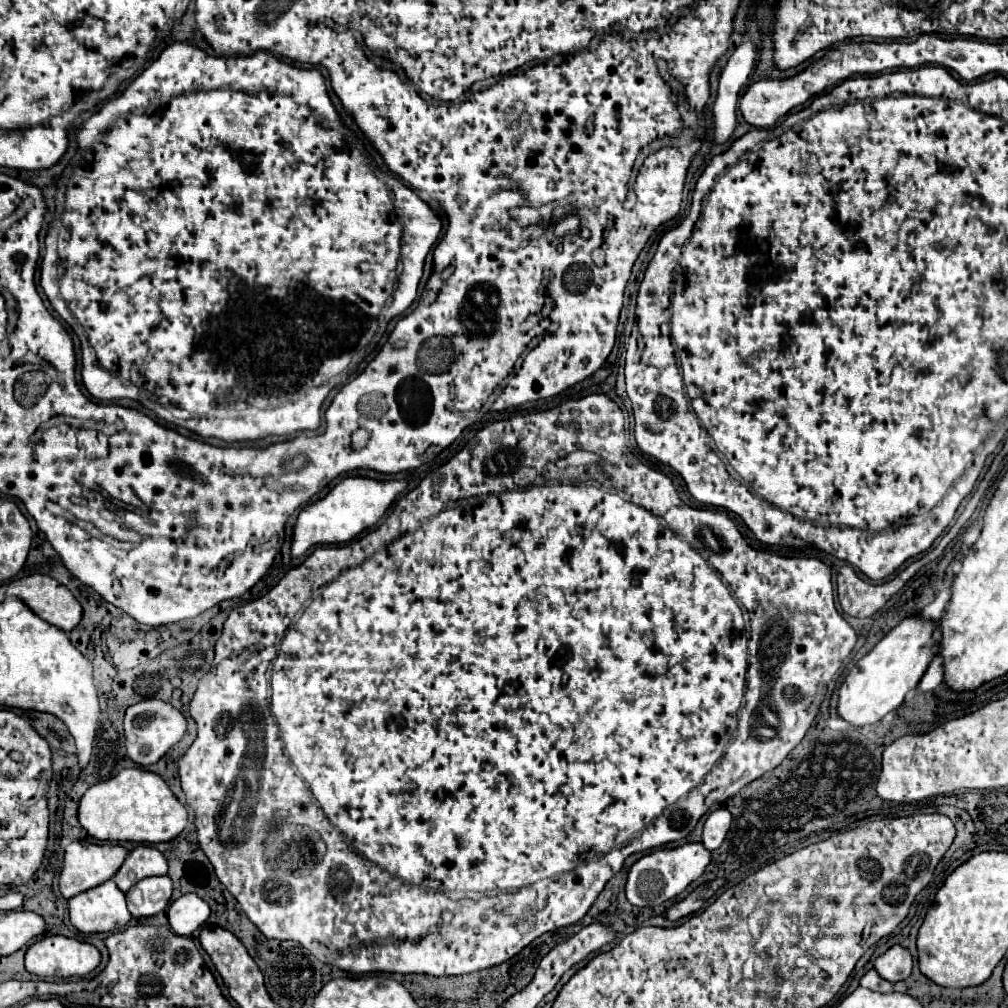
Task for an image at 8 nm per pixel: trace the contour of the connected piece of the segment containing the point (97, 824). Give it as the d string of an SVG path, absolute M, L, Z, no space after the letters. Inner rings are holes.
M125 768L115 778L91 786L79 800L77 818L97 840L159 844L179 836L187 824L187 808L173 796L161 776L143 768Z

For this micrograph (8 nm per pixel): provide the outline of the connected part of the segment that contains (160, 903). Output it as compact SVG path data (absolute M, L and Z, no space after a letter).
M151 876L137 882L127 894L129 912L135 918L153 916L163 912L171 900L171 878L169 876Z

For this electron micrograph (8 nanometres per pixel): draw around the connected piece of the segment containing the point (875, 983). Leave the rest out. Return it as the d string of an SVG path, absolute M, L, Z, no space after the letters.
M869 970L869 972L861 978L859 984L861 984L863 988L873 990L873 992L891 992L891 990L893 990L893 984L887 982L887 980L883 980L875 970Z

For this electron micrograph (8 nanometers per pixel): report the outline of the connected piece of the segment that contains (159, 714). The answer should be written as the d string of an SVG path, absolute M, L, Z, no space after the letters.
M143 700L127 708L125 714L125 748L127 756L139 766L155 764L171 746L175 746L187 730L185 716L163 700Z

